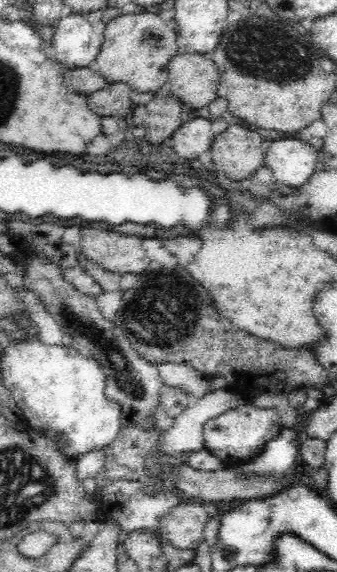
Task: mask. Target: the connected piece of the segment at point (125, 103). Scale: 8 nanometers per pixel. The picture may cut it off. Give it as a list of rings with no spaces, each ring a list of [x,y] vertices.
[[[113,83],[86,96],[89,109],[99,116],[113,115],[117,119],[129,116],[133,103],[131,89],[126,83]]]

